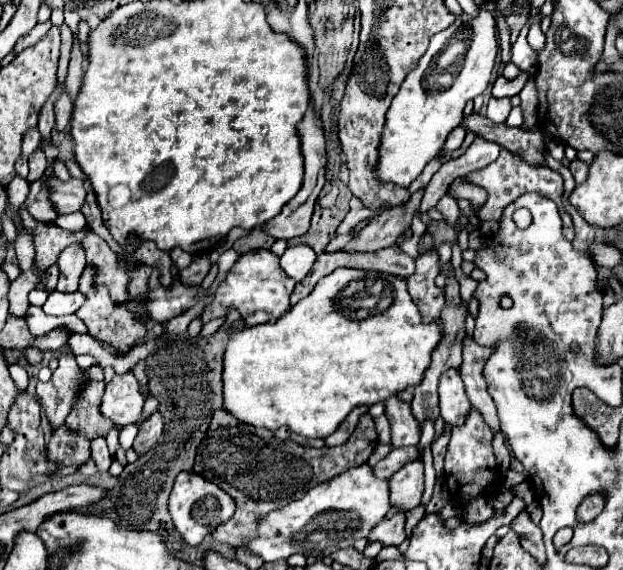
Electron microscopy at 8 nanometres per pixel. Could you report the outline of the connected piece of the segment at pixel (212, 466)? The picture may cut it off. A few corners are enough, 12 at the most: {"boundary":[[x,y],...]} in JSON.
{"boundary":[[213,413],[193,471],[237,503],[211,537],[237,547],[265,513],[367,463],[361,417],[345,445],[277,441]]}

